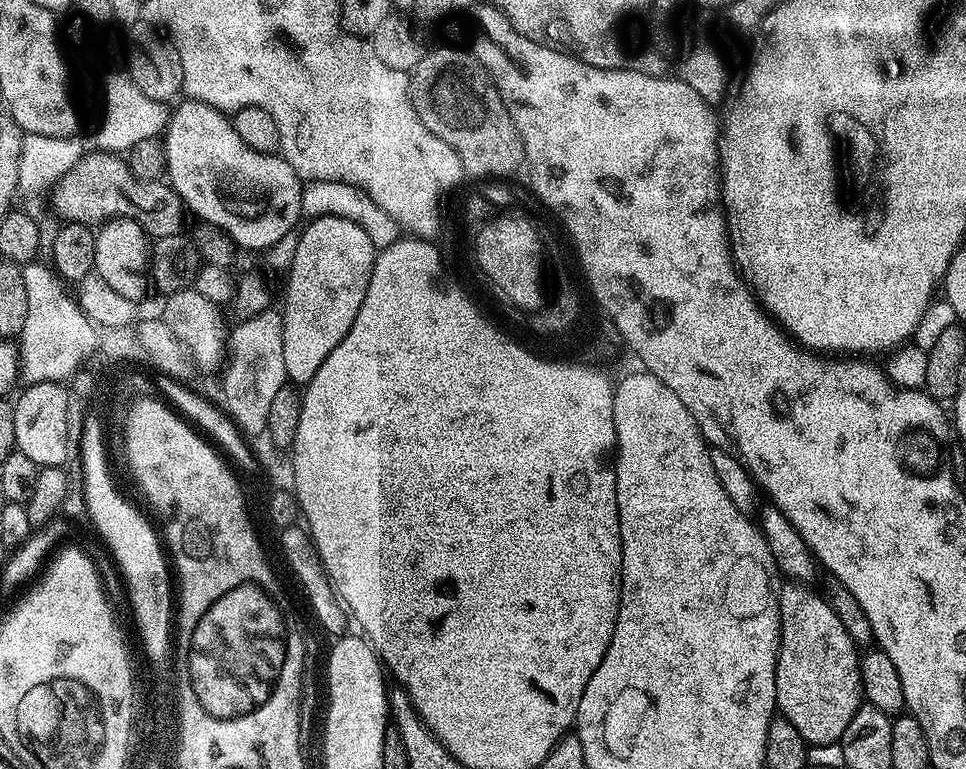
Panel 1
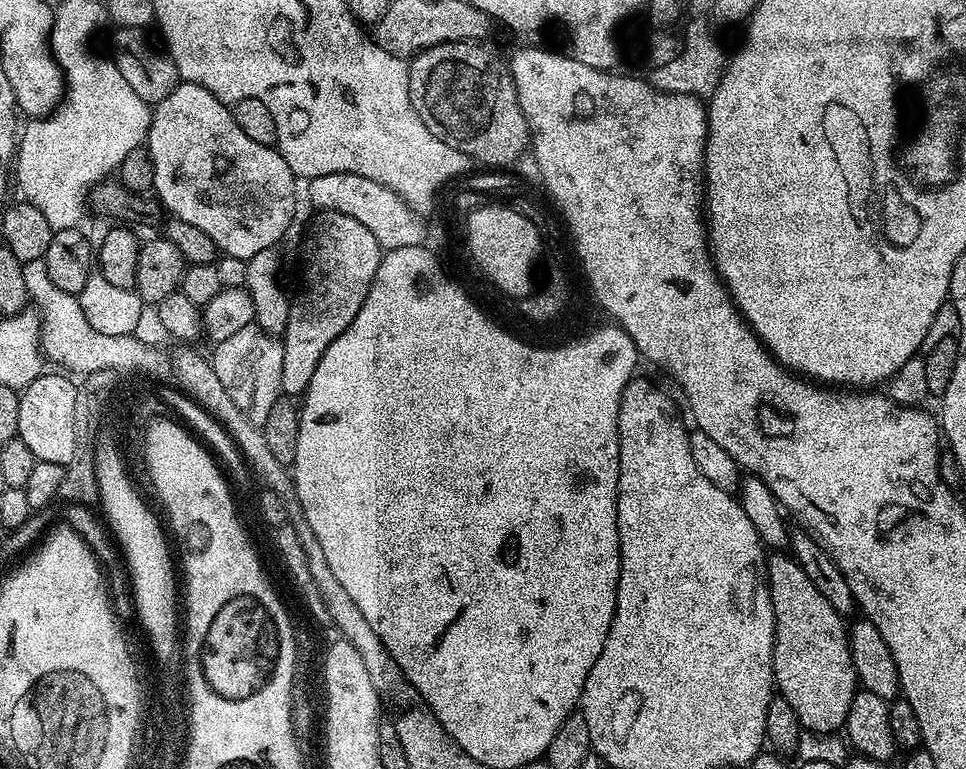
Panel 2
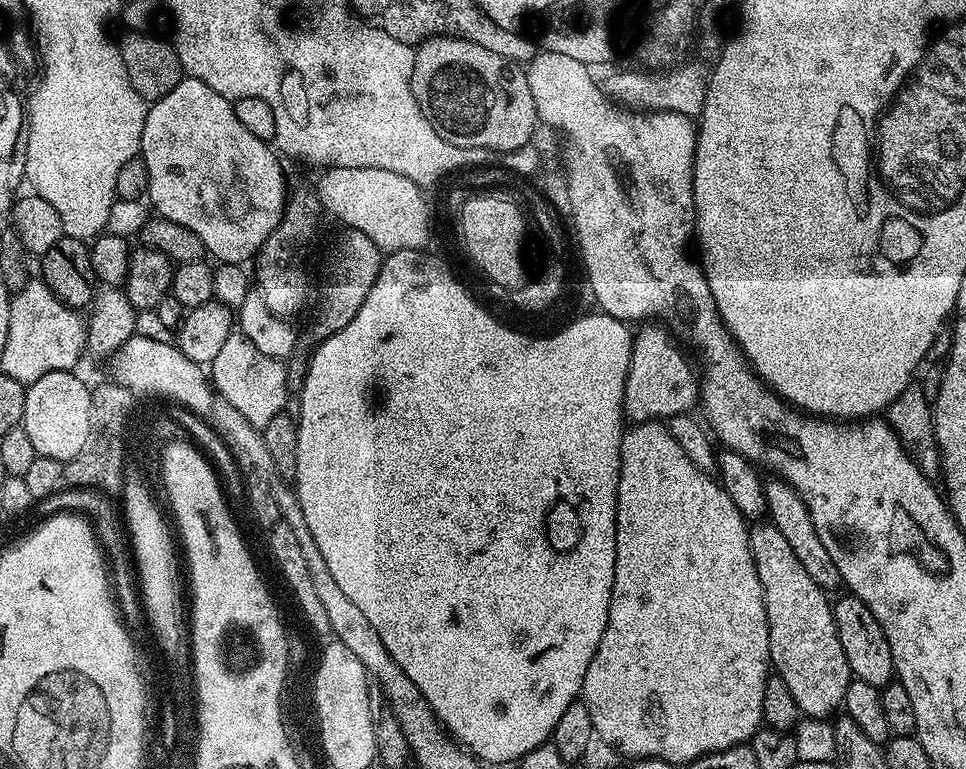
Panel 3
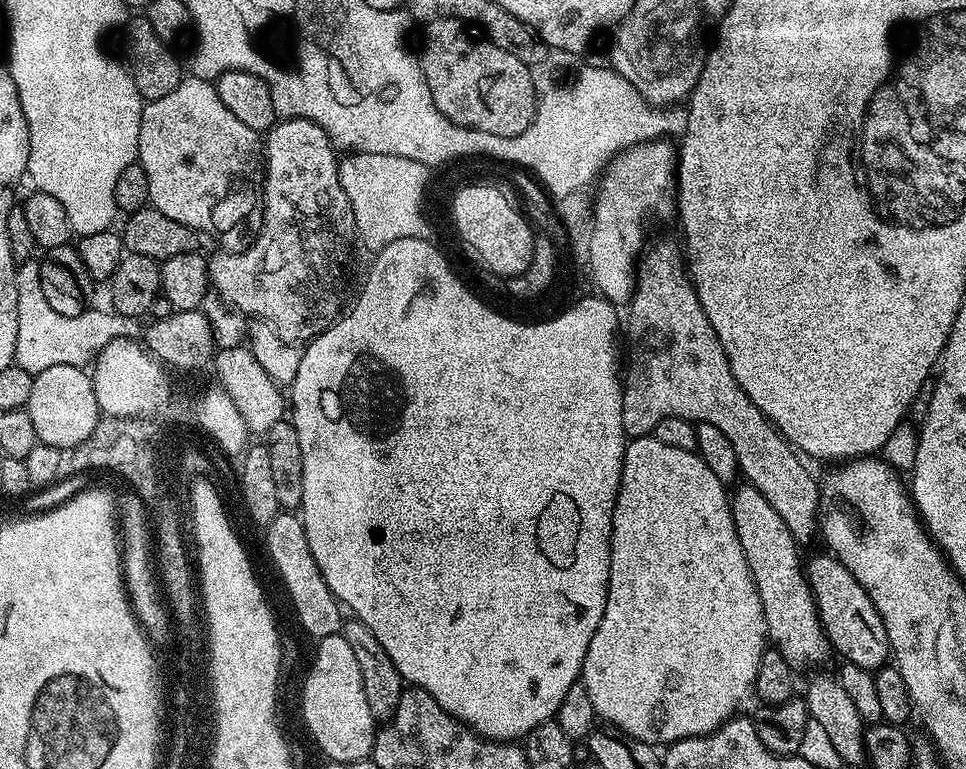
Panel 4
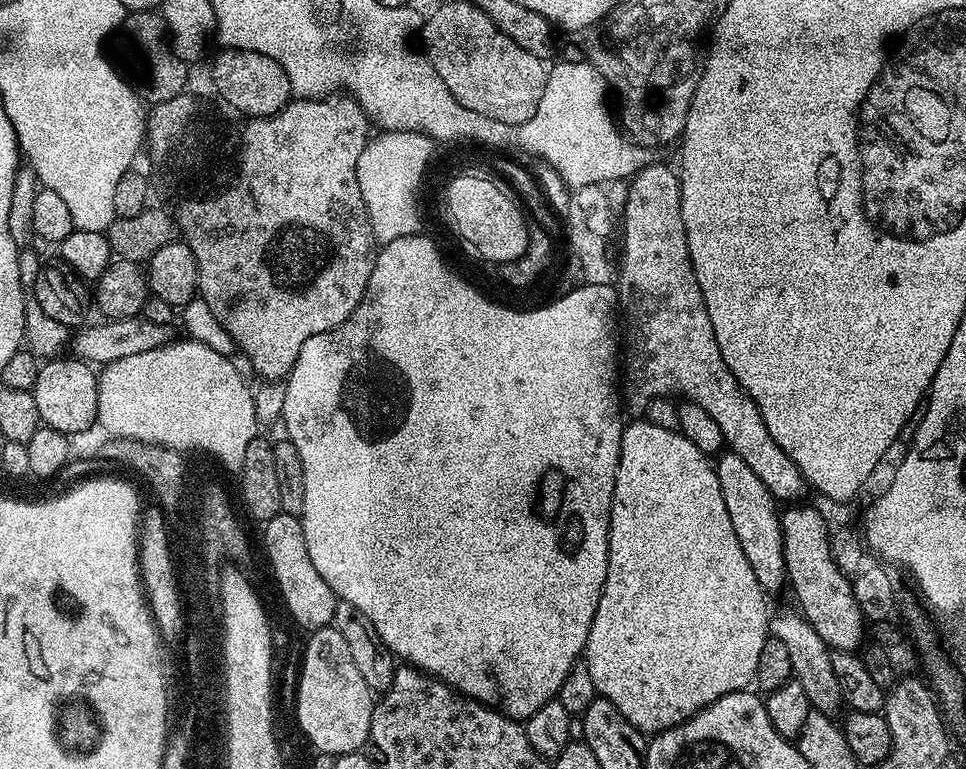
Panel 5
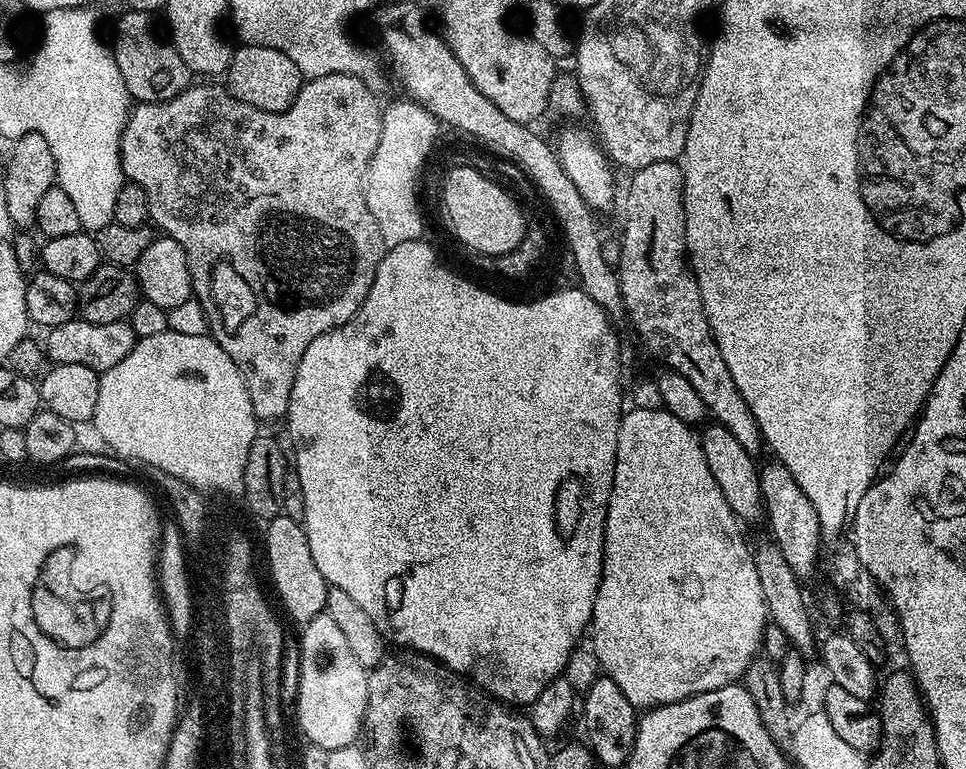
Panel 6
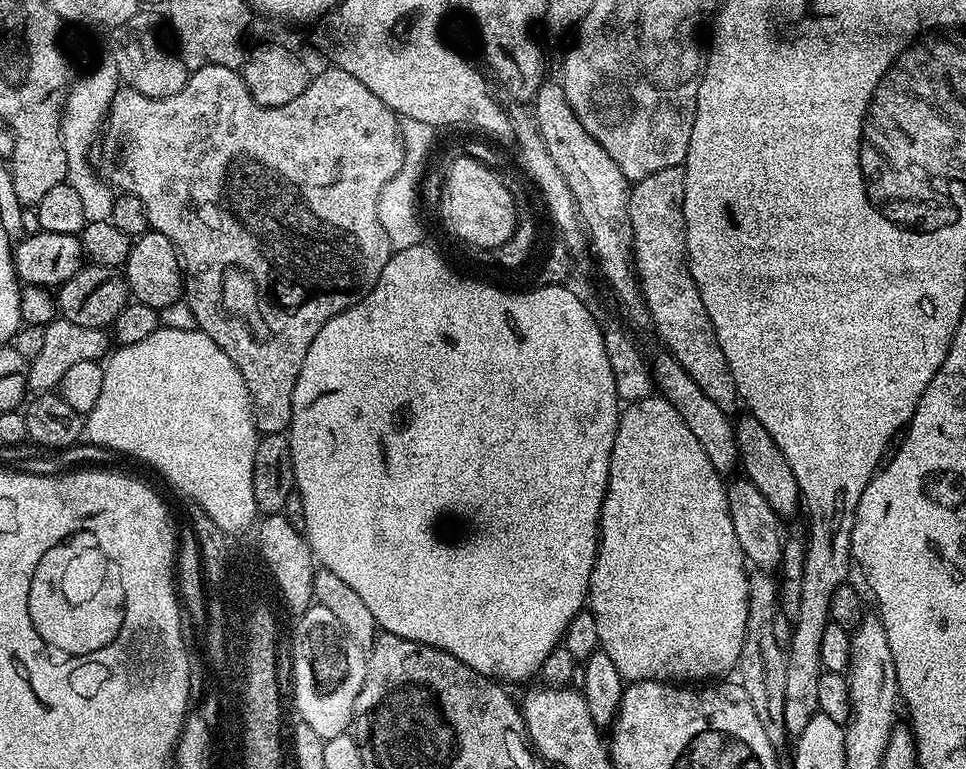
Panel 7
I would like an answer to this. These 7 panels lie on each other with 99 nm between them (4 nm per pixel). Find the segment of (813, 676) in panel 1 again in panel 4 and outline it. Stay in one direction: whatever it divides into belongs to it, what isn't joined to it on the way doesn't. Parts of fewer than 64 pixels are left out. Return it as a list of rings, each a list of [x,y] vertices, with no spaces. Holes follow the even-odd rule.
[[[737,483],[731,489],[730,499],[738,542],[742,542],[742,554],[746,554],[746,566],[750,566],[750,574],[762,602],[764,621],[768,627],[767,639],[780,651],[782,658],[792,664],[793,669],[801,670],[811,664],[822,663],[830,656],[830,645],[820,621],[820,611],[812,600],[808,573],[802,556],[800,560],[801,549],[795,538],[790,530],[786,530],[786,522],[782,522],[774,506],[758,494],[753,484]]]

